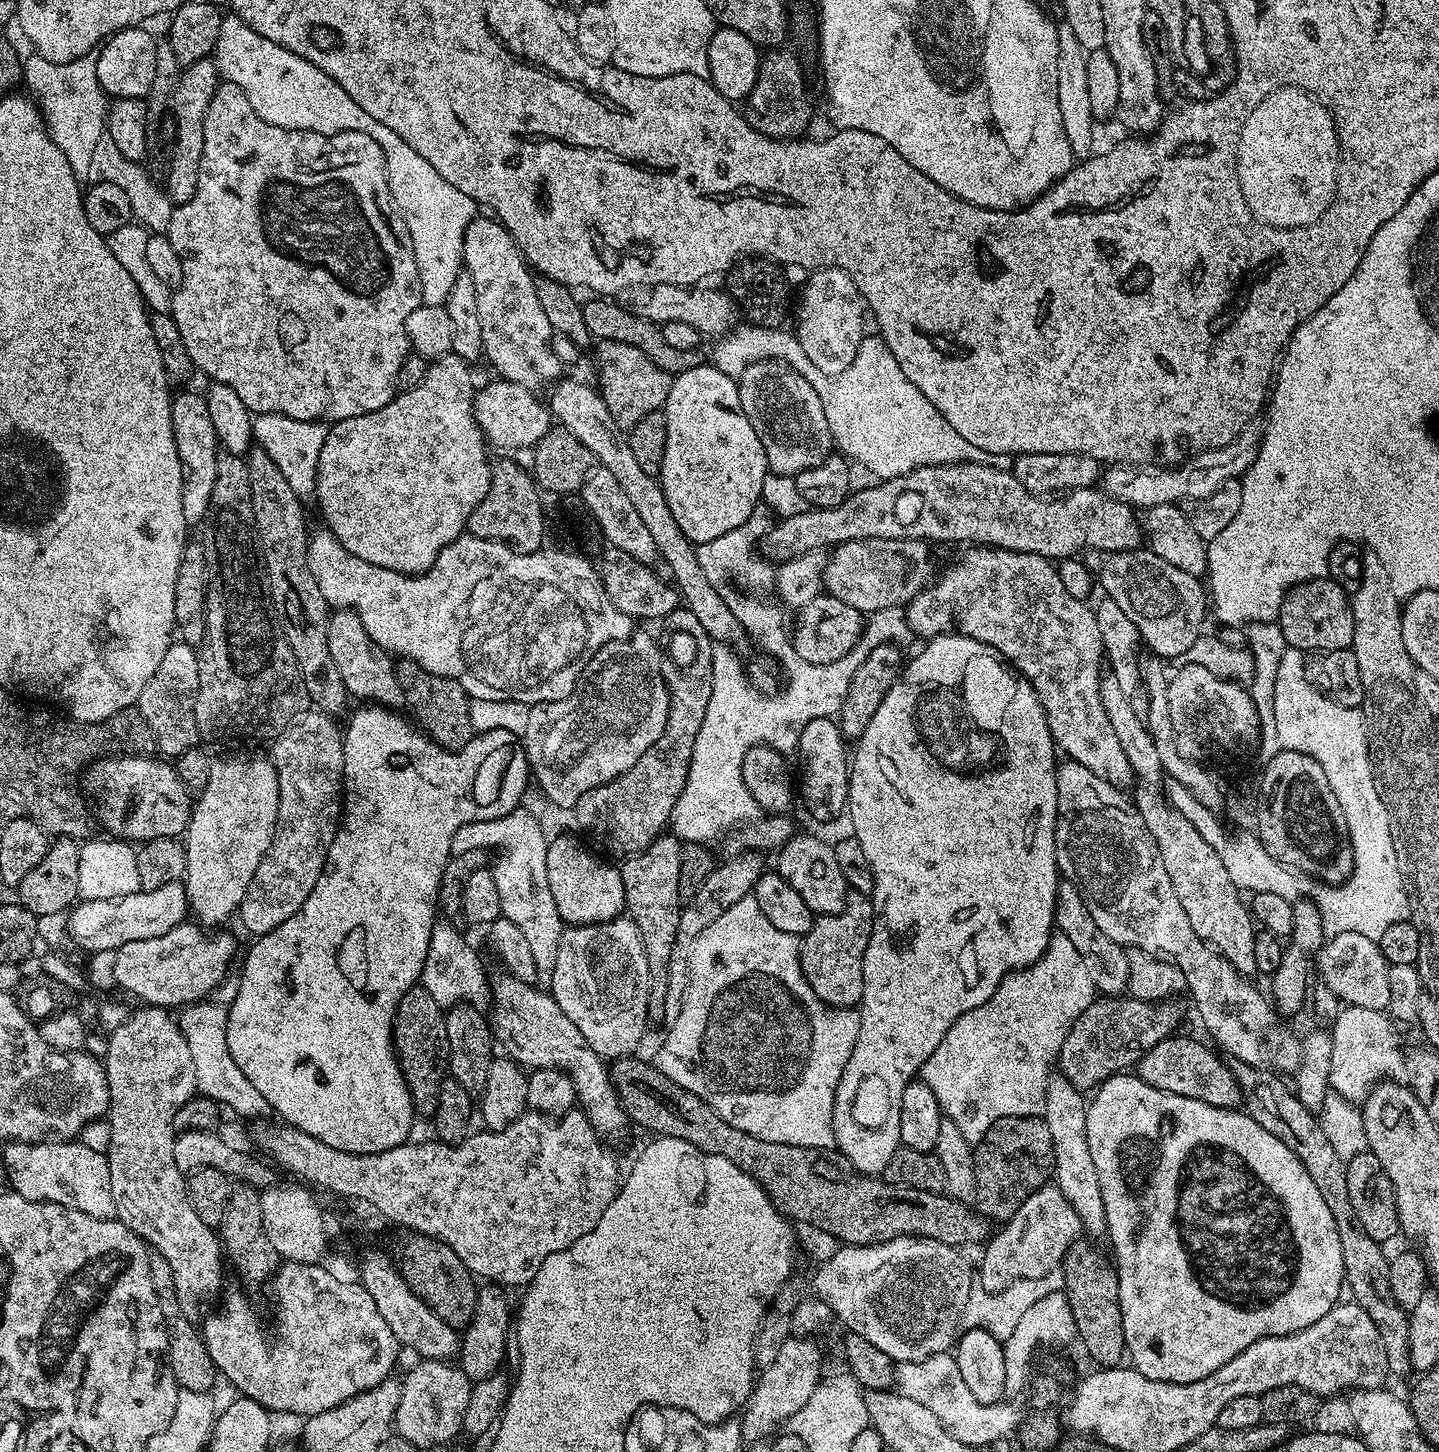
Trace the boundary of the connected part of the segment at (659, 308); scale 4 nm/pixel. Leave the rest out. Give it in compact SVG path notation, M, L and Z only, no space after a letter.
M654 284L643 294L636 294L630 303L630 311L646 318L654 325L662 325L666 322L687 322L694 326L694 330L700 332L701 337L719 338L731 333L737 327L738 309L735 300L727 291L716 288L704 288L708 286L681 286L678 284Z

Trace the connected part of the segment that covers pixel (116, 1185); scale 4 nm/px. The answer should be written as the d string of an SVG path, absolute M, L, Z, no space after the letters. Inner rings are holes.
M140 1006L126 1022L111 1029L109 1036L112 1037L108 1040L108 1053L102 1056L102 1063L108 1079L110 1115L107 1117L106 1155L110 1166L110 1194L114 1194L115 1219L139 1236L149 1249L154 1250L155 1255L170 1262L176 1302L183 1306L183 1315L192 1318L196 1312L192 1303L202 1304L219 1292L224 1284L224 1264L226 1268L220 1237L209 1224L198 1218L198 1210L194 1210L188 1197L186 1173L178 1170L178 1162L174 1162L174 1142L178 1133L172 1123L178 1110L182 1110L182 1106L197 1095L194 1058L190 1058L190 1046L186 1046L177 1017L166 1008Z

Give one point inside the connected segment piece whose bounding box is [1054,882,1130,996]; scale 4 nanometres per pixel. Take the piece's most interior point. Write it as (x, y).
(1073, 918)

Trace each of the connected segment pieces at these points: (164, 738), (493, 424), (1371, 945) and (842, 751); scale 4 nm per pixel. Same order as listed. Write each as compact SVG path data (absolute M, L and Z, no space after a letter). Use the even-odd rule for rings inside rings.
M173 642L162 654L154 678L146 682L138 701L138 710L146 718L146 726L156 739L156 752L164 758L181 756L186 750L197 747L202 737L194 718L194 702L198 694L197 649L183 642Z
M492 378L484 389L477 391L472 397L472 413L482 430L485 441L493 449L496 448L525 448L531 449L553 427L554 420L550 409L543 399L539 400L537 393L526 386L518 386L503 378Z
M1347 930L1325 939L1323 947L1314 957L1314 968L1324 979L1323 987L1333 992L1345 1005L1384 1012L1390 1009L1390 965L1377 941Z
M833 717L814 718L800 731L800 764L804 773L798 782L798 796L804 799L804 808L816 820L832 820L848 806L848 774L850 748Z

